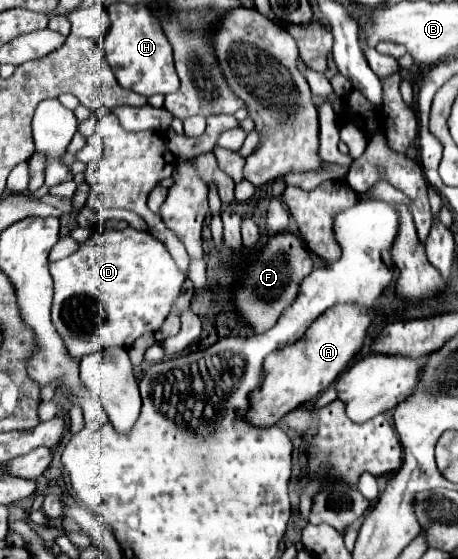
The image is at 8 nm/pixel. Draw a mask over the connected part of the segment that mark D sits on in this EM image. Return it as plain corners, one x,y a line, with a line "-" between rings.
135,228
93,232
77,252
49,266
54,288
51,319
73,358
109,346
129,348
143,332
161,328
185,280
167,248

